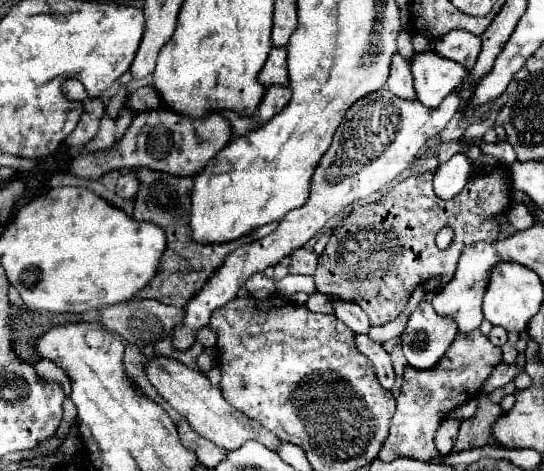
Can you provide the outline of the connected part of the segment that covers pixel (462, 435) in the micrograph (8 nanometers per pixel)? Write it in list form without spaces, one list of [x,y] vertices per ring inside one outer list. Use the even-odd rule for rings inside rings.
[[[481,395],[479,397],[479,409],[477,409],[475,417],[461,423],[459,437],[457,437],[457,443],[455,443],[453,451],[485,447],[489,443],[489,439],[491,439],[493,425],[501,415],[503,415],[501,405],[495,405],[485,395]]]

